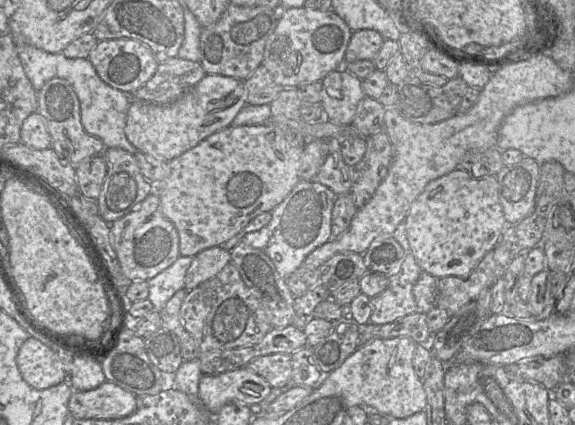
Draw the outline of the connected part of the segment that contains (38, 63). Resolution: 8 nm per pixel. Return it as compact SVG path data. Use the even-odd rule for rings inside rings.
M19 44L18 50L24 72L37 93L52 78L66 79L78 97L81 123L88 134L101 139L105 148L121 148L132 154L141 152L129 142L125 134L131 96L105 83L89 58L68 58L62 52L50 53L27 44Z

